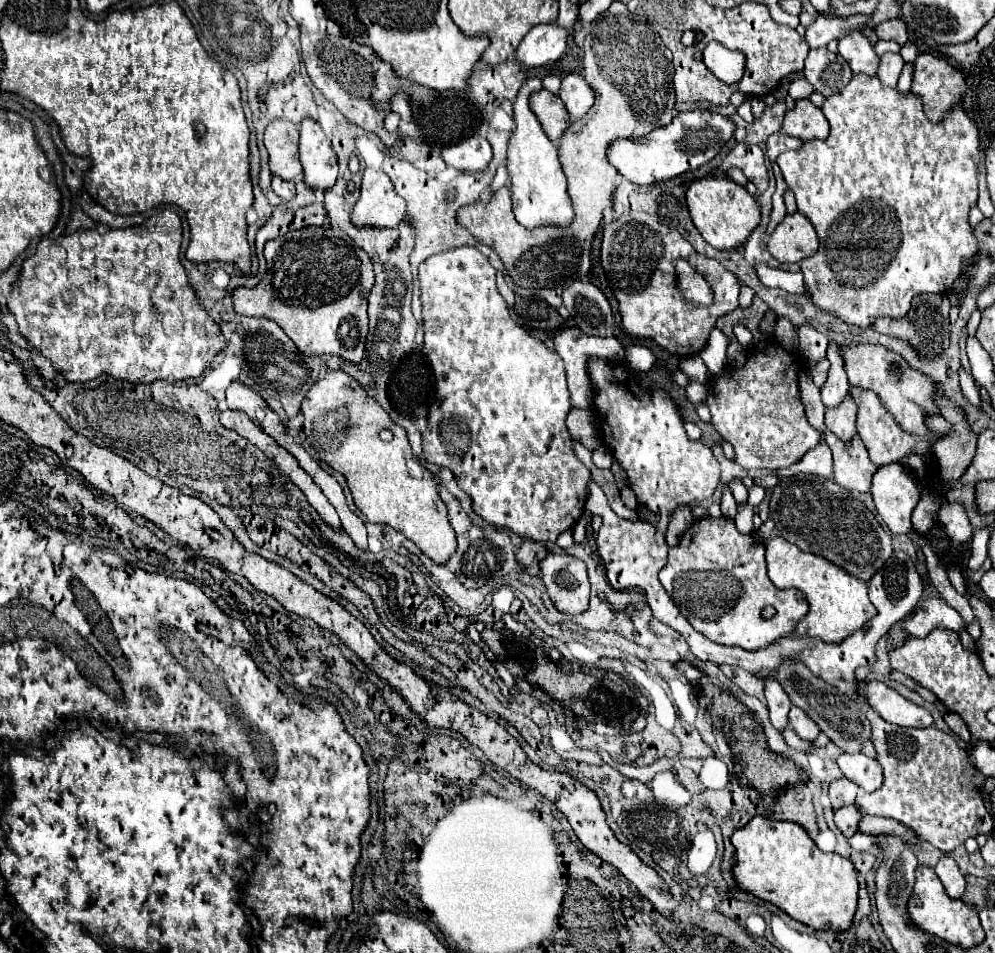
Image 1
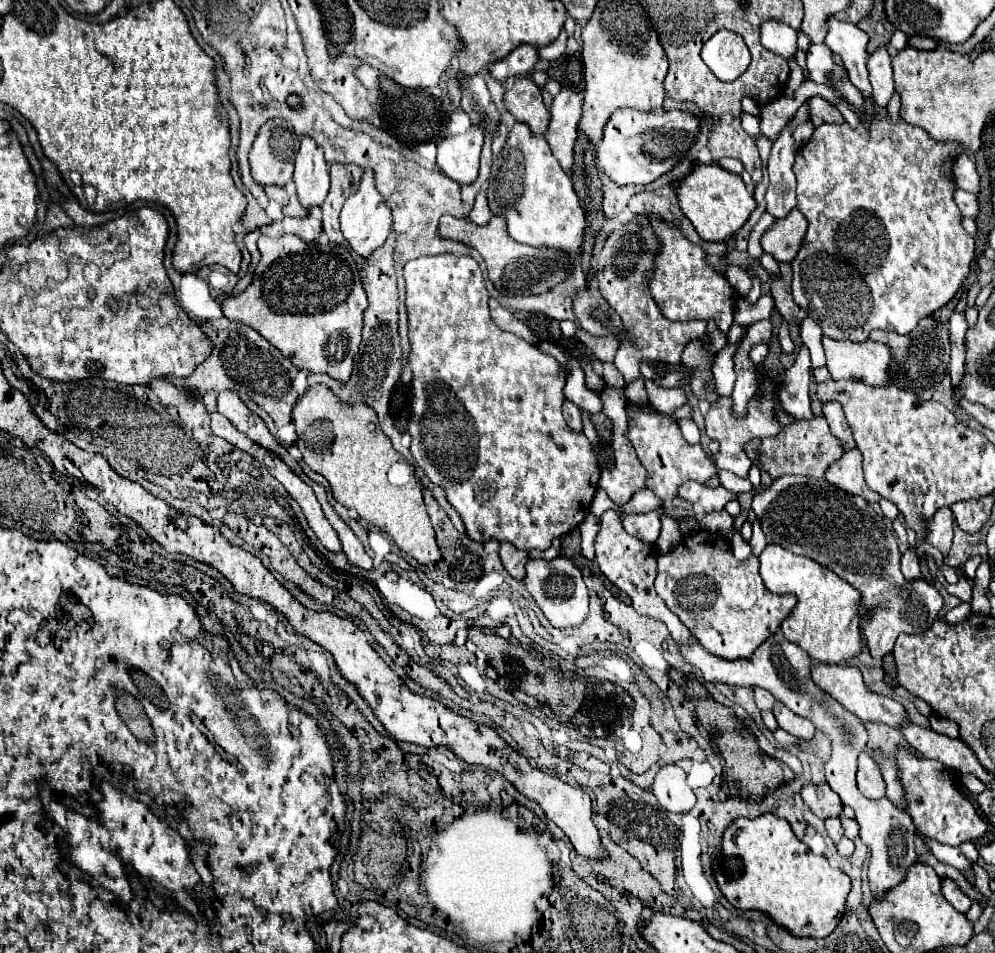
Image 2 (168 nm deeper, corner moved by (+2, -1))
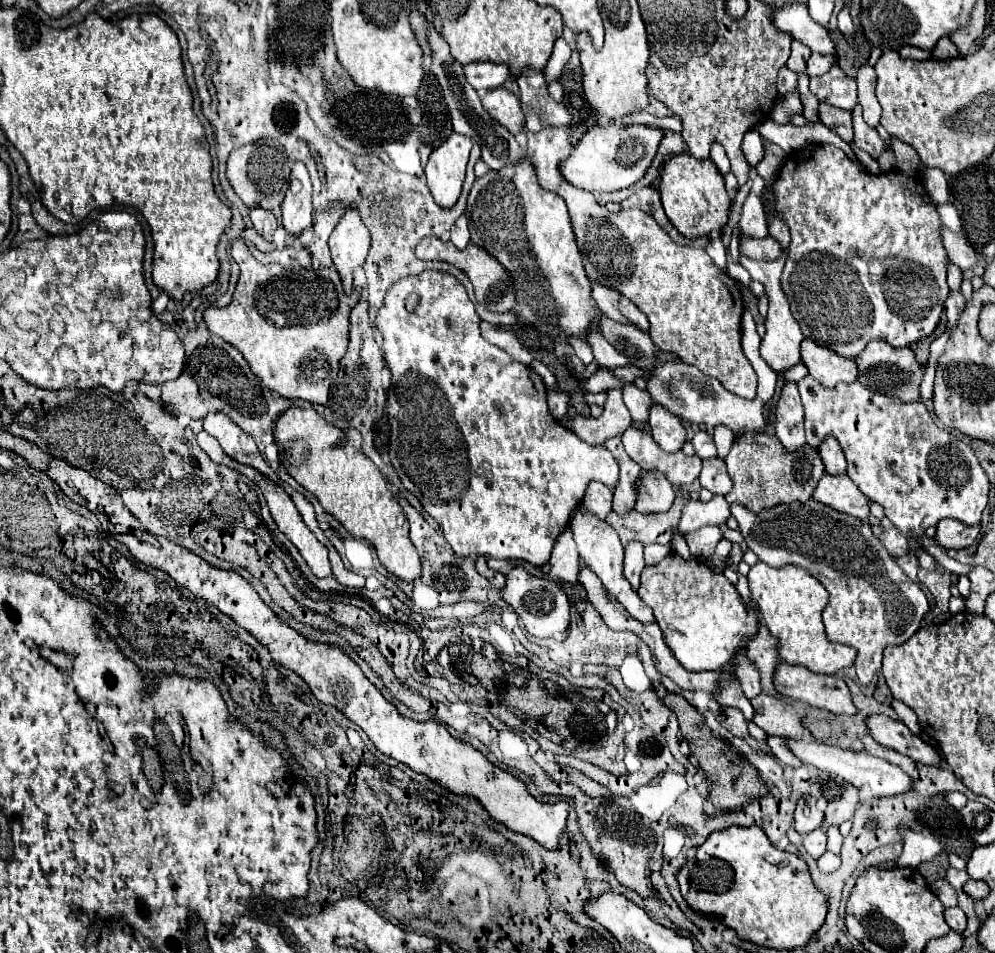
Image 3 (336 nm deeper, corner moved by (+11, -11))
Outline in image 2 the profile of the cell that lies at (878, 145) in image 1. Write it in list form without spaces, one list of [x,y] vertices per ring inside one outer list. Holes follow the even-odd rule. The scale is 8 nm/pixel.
[[[868,98],[874,114],[868,114],[868,126],[864,122],[858,124],[858,128],[852,128],[850,124],[840,124],[840,126],[818,126],[810,138],[808,144],[804,144],[796,152],[794,160],[794,174],[798,180],[796,188],[796,200],[798,200],[798,210],[806,216],[808,220],[808,232],[804,238],[804,244],[798,252],[798,256],[792,260],[794,268],[794,278],[792,278],[792,296],[794,302],[806,310],[810,318],[816,320],[816,324],[822,328],[824,336],[836,338],[836,340],[852,340],[852,342],[862,342],[868,338],[868,334],[874,328],[880,330],[894,330],[898,334],[908,334],[916,328],[918,320],[932,314],[934,310],[942,308],[948,304],[948,300],[954,298],[954,294],[960,290],[962,282],[970,274],[970,264],[974,260],[974,238],[962,228],[962,212],[954,202],[954,192],[956,192],[956,182],[952,180],[952,162],[958,154],[968,152],[962,144],[956,142],[936,142],[932,136],[918,128],[908,124],[906,120],[892,122],[890,114],[886,108],[878,108],[870,98]]]

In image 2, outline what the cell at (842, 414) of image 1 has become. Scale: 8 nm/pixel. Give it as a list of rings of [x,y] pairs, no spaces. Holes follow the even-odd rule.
[[[802,420],[794,422],[788,428],[784,428],[776,438],[764,438],[762,440],[762,466],[770,472],[772,478],[784,476],[784,474],[796,474],[796,476],[808,476],[808,478],[822,478],[828,466],[838,460],[838,456],[844,454],[844,448],[838,444],[838,438],[832,436],[830,428],[822,420]]]

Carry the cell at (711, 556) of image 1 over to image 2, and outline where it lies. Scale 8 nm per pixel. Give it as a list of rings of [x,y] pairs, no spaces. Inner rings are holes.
[[[698,530],[688,534],[670,554],[658,556],[658,576],[656,576],[656,592],[666,602],[666,606],[682,620],[682,624],[698,638],[698,642],[712,654],[736,660],[748,658],[758,644],[766,642],[772,636],[782,620],[790,616],[796,606],[794,594],[772,594],[760,574],[758,574],[758,558],[752,554],[748,560],[738,560],[732,554],[730,542],[722,534],[710,534],[706,530]]]

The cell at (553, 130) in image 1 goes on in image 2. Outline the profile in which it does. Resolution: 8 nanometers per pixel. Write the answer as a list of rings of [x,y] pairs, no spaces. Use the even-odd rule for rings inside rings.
[[[514,78],[504,96],[508,112],[530,126],[534,134],[546,134],[546,124],[550,124],[550,112],[542,100],[540,88],[530,78]]]

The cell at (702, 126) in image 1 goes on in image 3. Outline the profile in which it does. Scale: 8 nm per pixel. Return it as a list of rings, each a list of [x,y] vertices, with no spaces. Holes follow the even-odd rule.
[[[607,124],[607,126],[593,126],[587,134],[579,140],[579,144],[571,150],[569,158],[559,164],[561,174],[571,186],[581,190],[595,190],[595,192],[615,192],[621,188],[629,188],[649,168],[663,132],[653,126],[623,126],[623,124]]]

